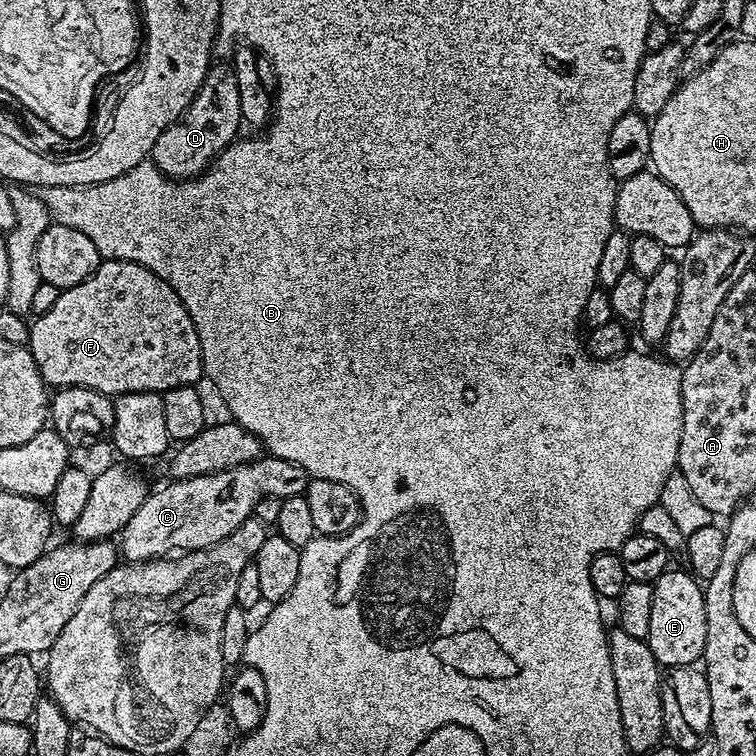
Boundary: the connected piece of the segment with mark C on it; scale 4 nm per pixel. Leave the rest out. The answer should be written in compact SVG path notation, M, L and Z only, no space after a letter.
M263 455L260 459L234 466L230 470L218 470L214 474L202 474L185 480L173 479L165 488L149 491L142 506L135 511L123 529L118 533L118 552L125 561L143 564L145 560L158 560L169 554L194 552L197 548L209 548L222 538L234 534L256 511L256 504L262 498L273 496L280 501L286 498L304 495L310 477L308 471L298 462L290 462L286 458Z

